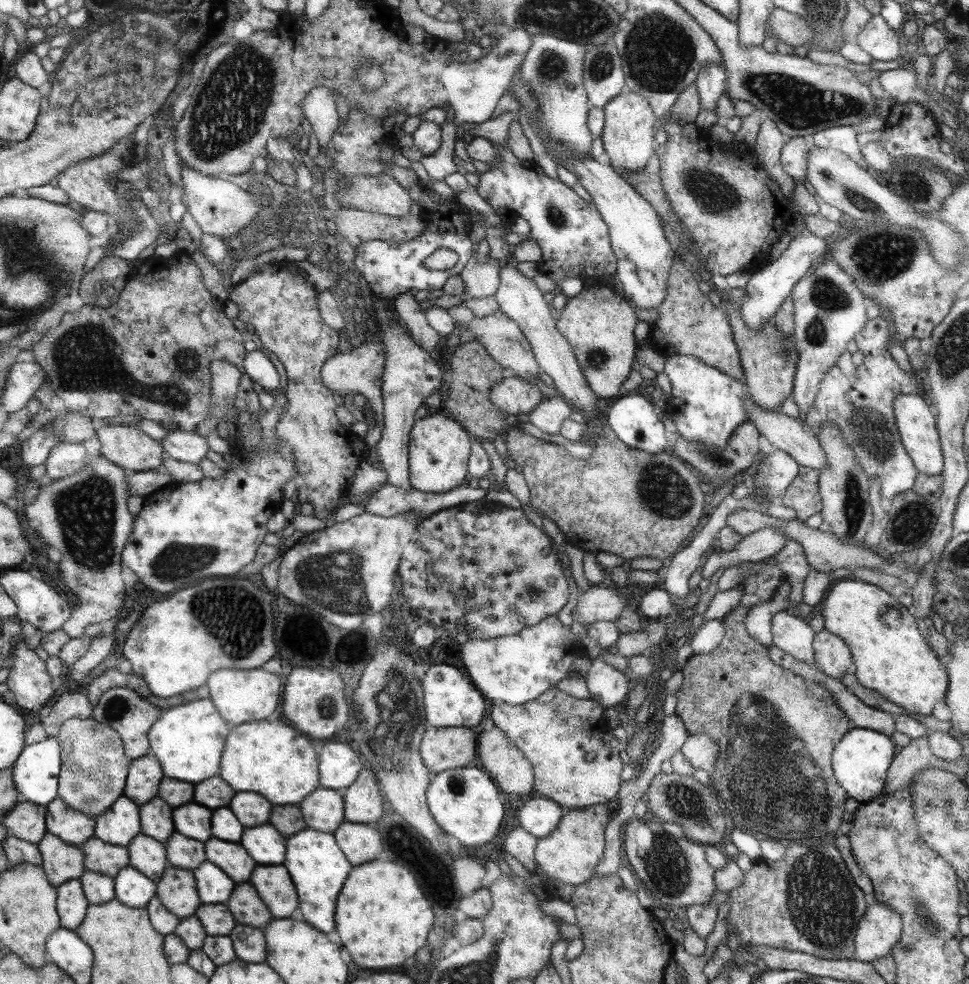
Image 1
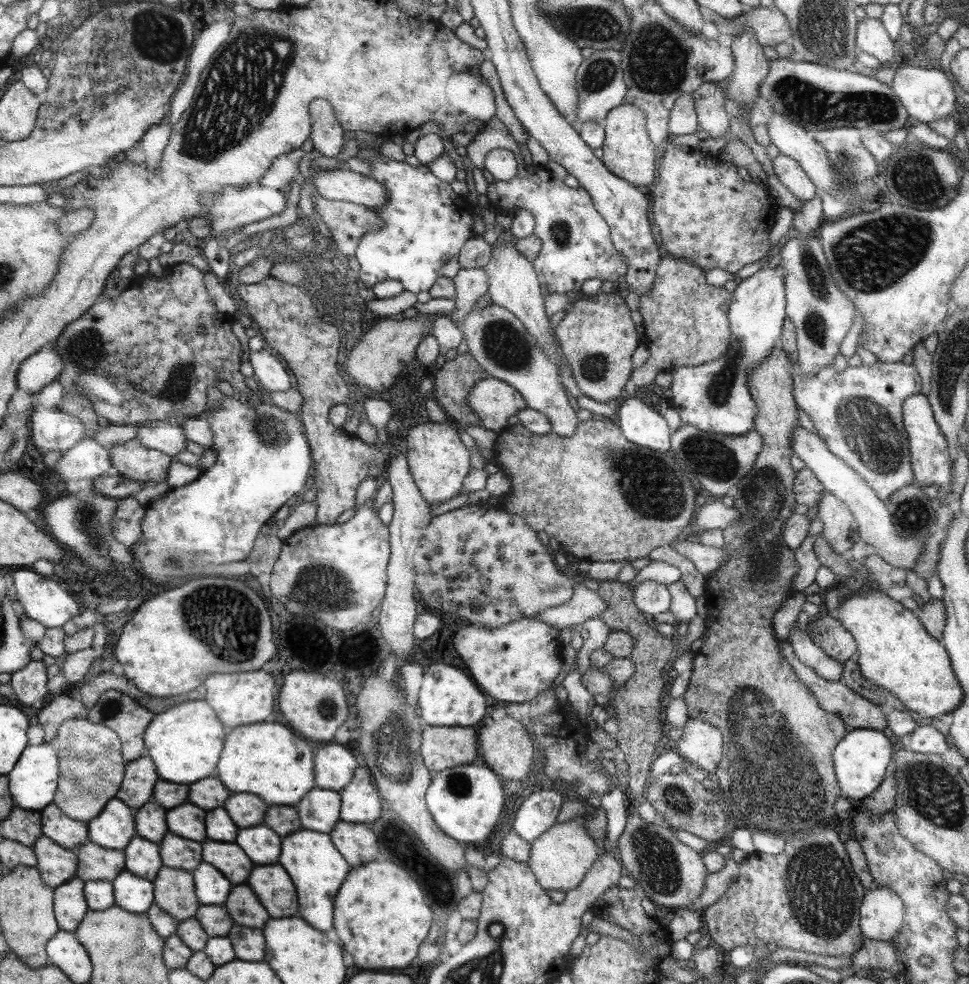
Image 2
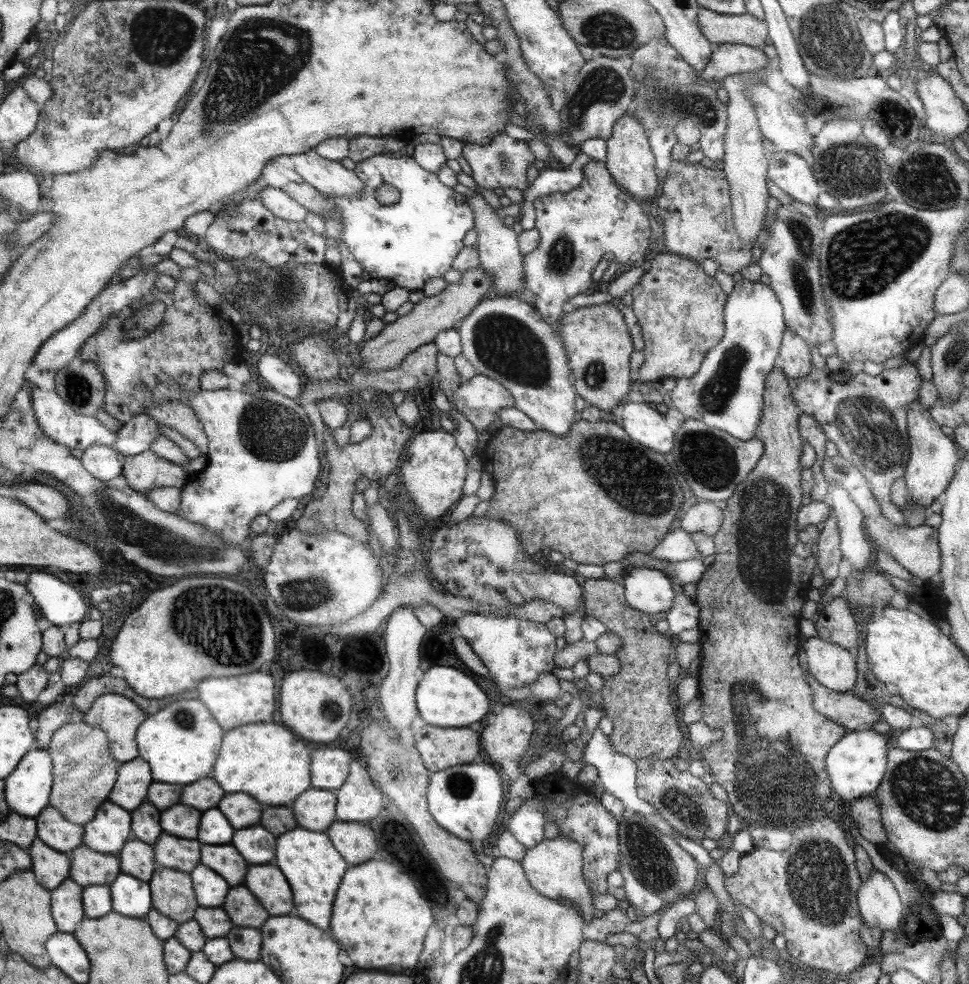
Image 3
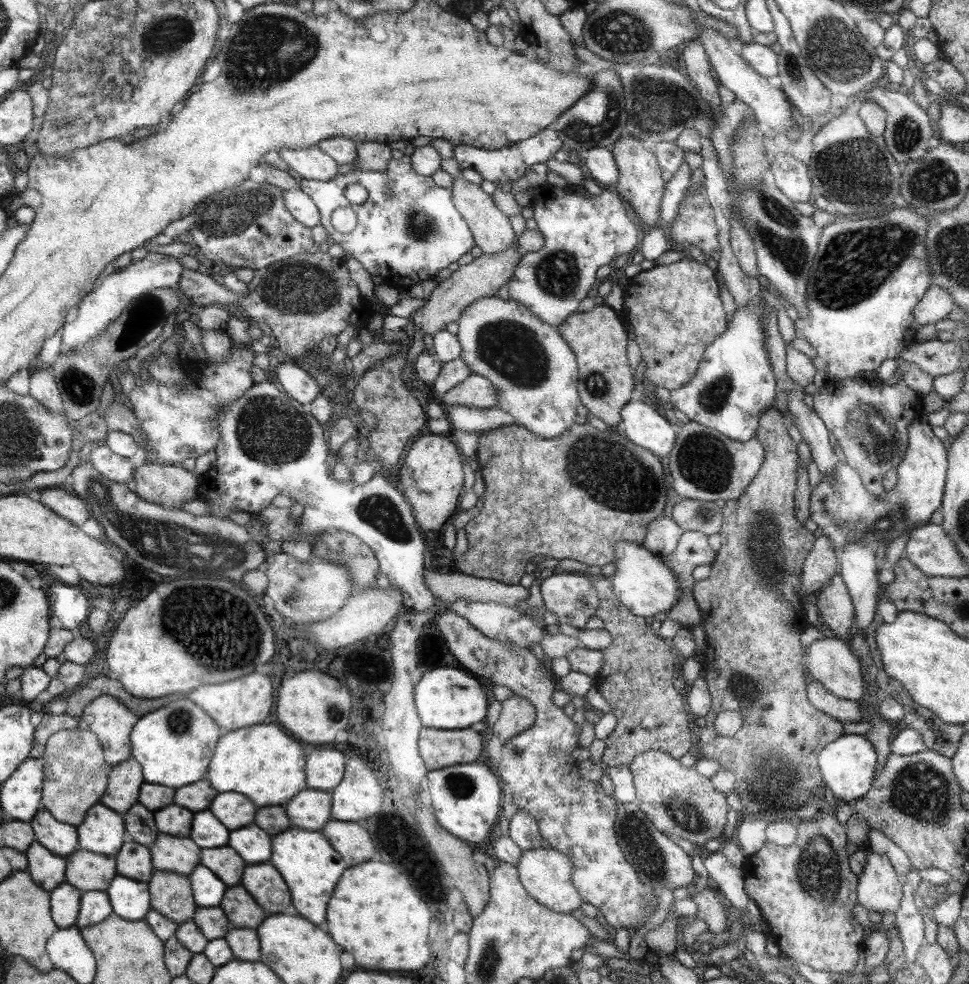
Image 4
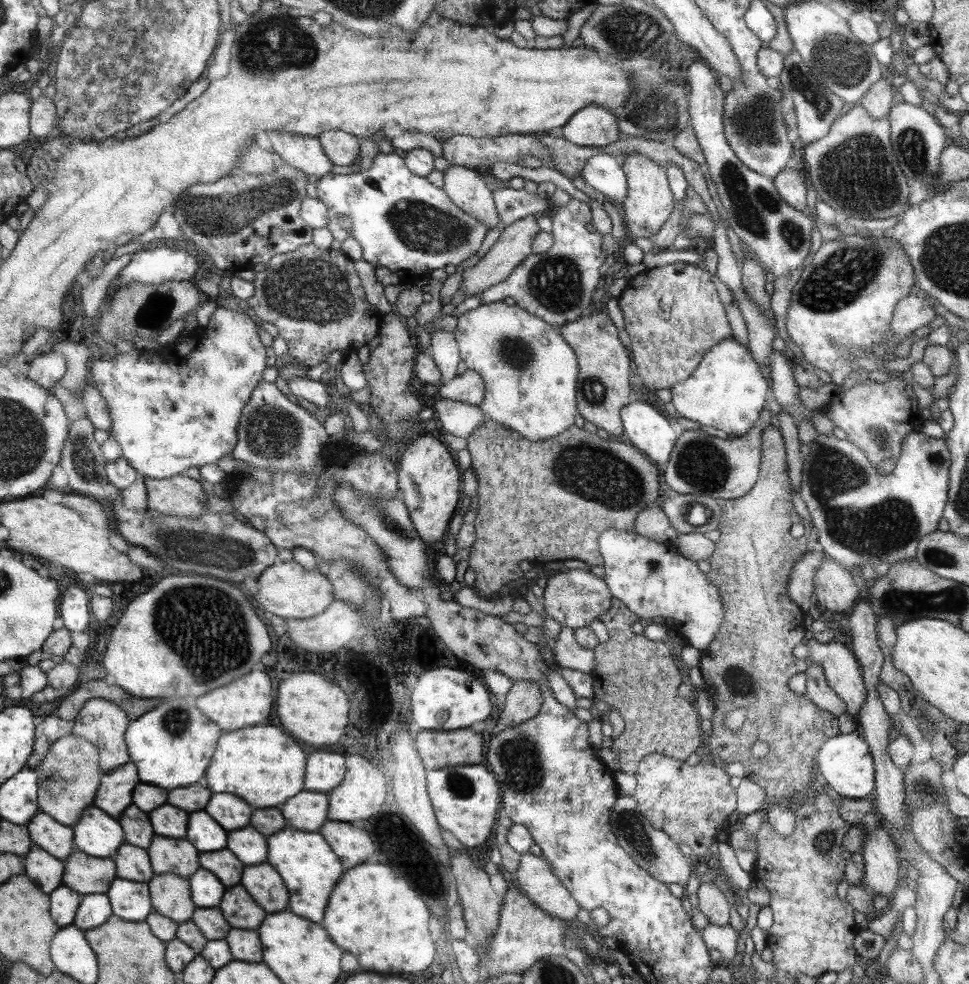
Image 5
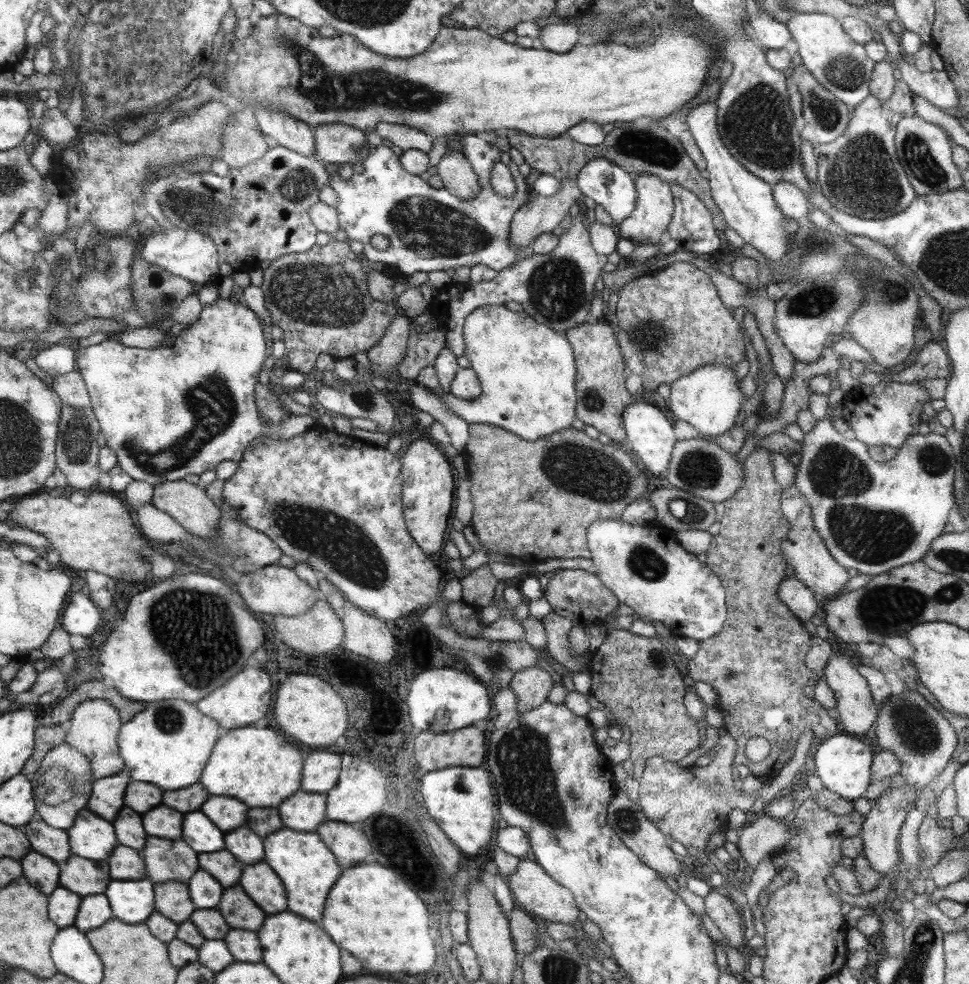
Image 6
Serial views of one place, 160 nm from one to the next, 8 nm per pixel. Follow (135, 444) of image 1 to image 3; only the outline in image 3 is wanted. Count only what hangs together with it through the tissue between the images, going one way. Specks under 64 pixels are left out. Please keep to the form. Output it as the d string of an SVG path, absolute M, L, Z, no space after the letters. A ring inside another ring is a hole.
M149 449L136 455L123 455L124 479L130 489L145 493L153 488L189 484L191 474L184 466L173 464Z

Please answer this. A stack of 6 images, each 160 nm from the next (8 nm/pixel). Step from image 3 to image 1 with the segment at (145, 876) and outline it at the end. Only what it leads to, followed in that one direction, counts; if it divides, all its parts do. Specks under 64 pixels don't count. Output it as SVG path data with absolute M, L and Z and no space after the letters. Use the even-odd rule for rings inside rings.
M140 833L125 848L128 850L129 866L144 873L152 881L158 881L162 877L168 865L163 843Z

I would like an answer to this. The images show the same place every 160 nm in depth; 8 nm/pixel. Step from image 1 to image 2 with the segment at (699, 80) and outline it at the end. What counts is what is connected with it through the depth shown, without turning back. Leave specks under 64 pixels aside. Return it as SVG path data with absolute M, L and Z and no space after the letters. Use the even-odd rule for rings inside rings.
M719 82L701 83L690 95L700 129L706 131L711 138L722 137L729 131L729 116L723 109L725 97Z

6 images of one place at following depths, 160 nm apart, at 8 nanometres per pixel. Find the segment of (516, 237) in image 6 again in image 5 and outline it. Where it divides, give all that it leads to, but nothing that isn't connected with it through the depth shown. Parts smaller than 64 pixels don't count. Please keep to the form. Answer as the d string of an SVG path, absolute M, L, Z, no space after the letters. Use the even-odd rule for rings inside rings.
M527 215L525 218L516 220L503 228L497 240L480 256L478 262L471 267L464 268L461 272L461 281L454 302L457 299L475 296L475 294L484 292L494 284L503 282L516 267L520 266L524 259L532 254L530 249L532 240L539 232L537 223L535 223L536 219Z

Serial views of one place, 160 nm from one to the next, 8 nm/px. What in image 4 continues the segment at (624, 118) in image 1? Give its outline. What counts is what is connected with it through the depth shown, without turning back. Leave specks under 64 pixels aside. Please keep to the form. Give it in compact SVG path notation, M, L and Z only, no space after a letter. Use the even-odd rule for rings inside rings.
M631 135L619 137L612 145L612 157L618 172L616 183L613 185L614 190L620 192L620 195L629 201L629 206L637 213L638 219L647 229L657 226L664 194L664 179L659 176L660 168L657 168L658 162L655 162L654 153L645 149L642 142Z

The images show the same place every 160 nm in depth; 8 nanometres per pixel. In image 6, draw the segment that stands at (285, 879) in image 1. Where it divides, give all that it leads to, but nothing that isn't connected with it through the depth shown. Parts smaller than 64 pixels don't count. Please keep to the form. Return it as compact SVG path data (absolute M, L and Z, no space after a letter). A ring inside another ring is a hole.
M259 862L255 866L245 866L245 876L241 876L241 888L265 908L269 914L277 914L285 910L285 892L279 882L279 878L273 874L273 870Z

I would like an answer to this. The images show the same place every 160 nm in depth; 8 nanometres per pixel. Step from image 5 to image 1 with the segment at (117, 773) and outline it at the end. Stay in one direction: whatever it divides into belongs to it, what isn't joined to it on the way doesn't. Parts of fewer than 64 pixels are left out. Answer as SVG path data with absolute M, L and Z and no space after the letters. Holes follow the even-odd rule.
M152 754L132 759L128 767L125 798L138 807L149 803L159 795L161 780L164 779L160 761Z

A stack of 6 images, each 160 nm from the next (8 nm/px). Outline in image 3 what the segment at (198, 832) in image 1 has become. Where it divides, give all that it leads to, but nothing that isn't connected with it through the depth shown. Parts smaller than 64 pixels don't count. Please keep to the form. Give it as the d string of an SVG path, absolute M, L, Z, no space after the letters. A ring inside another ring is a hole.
M177 804L173 808L167 808L165 812L160 812L161 830L165 834L171 834L171 836L185 836L185 840L195 840L197 838L197 826L199 826L199 812L189 808L189 806L183 806L183 804Z

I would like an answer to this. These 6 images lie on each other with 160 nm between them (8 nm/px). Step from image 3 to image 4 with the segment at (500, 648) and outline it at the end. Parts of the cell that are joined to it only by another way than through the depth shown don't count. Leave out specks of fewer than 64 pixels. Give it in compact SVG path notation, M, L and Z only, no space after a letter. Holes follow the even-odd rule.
M460 598L447 606L447 609L450 612L455 612L457 616L463 616L473 628L477 629L477 632L484 633L484 636L487 636L489 640L510 642L510 644L516 644L519 648L531 649L533 644L540 642L546 630L544 627L533 623L530 616L527 616L522 609L511 609L503 604Z

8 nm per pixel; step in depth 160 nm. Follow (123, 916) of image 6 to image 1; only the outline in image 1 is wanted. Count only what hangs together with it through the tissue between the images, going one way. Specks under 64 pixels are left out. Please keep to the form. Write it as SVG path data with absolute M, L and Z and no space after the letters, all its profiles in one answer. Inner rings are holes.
M127 866L115 877L116 895L128 908L146 909L155 894L155 884L144 873Z

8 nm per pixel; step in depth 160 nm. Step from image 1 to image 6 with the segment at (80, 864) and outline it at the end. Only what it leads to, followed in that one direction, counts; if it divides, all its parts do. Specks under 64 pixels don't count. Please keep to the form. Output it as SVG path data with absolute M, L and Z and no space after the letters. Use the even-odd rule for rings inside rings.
M32 851L21 861L24 866L24 876L47 896L52 895L61 886L60 876L63 866L52 858Z

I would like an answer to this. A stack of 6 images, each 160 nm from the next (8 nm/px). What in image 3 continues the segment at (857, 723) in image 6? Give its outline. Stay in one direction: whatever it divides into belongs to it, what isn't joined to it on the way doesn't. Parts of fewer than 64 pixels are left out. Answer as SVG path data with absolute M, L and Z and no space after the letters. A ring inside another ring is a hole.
M817 636L808 637L803 641L802 654L806 662L807 672L811 673L819 684L835 692L845 692L852 689L856 682L854 654L836 644L823 642Z

